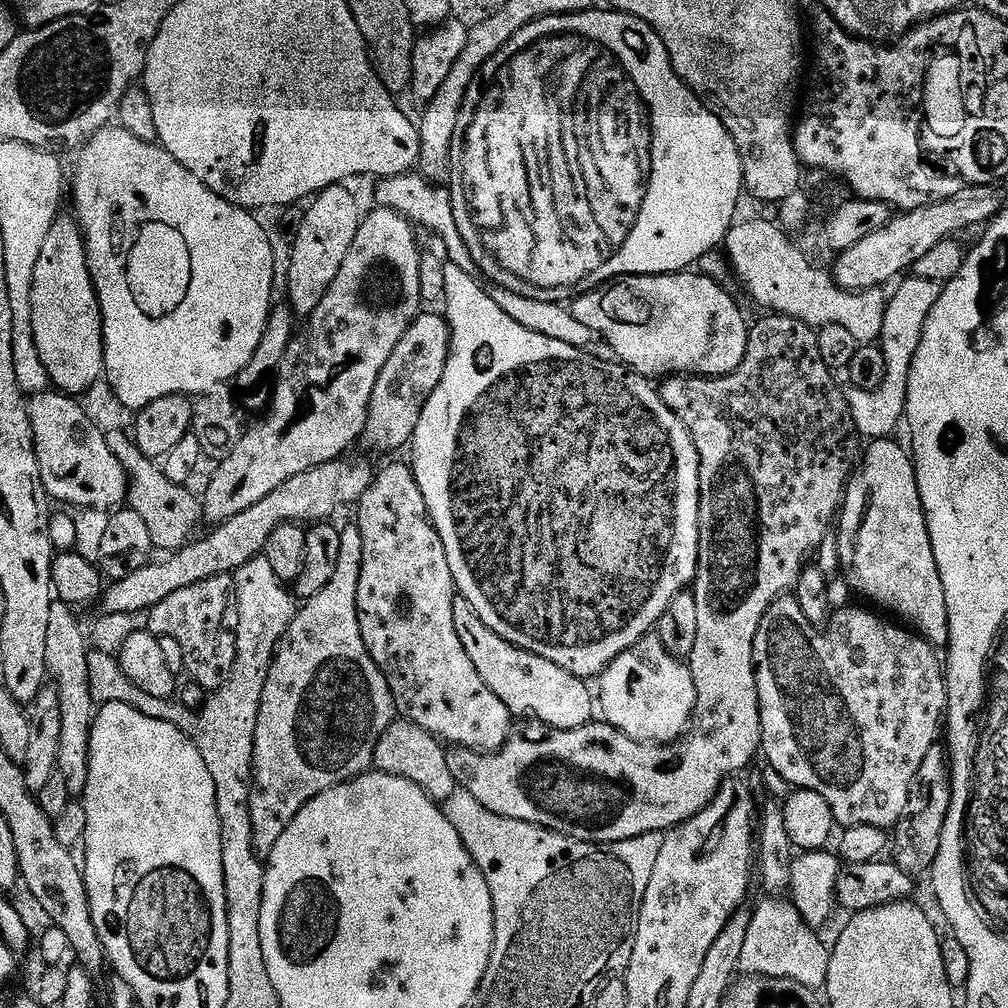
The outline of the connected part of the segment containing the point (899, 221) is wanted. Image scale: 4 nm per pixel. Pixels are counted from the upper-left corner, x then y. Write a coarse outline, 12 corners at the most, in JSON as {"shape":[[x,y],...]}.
{"shape":[[964,186],[893,215],[835,257],[836,285],[865,292],[915,269],[938,242],[991,222],[1006,196]]}

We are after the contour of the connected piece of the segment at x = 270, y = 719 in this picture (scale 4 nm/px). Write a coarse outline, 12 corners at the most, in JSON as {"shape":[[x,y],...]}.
{"shape":[[362,534],[280,639],[254,730],[267,858],[397,719],[362,642]]}

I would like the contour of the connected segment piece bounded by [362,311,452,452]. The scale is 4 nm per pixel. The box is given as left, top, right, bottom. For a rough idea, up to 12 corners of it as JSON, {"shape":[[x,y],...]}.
{"shape":[[417,316],[386,358],[362,444],[407,449],[452,345]]}

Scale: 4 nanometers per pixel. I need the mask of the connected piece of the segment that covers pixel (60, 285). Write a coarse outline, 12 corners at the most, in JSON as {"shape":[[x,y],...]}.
{"shape":[[75,215],[34,266],[38,358],[59,391],[104,376],[104,319]]}

